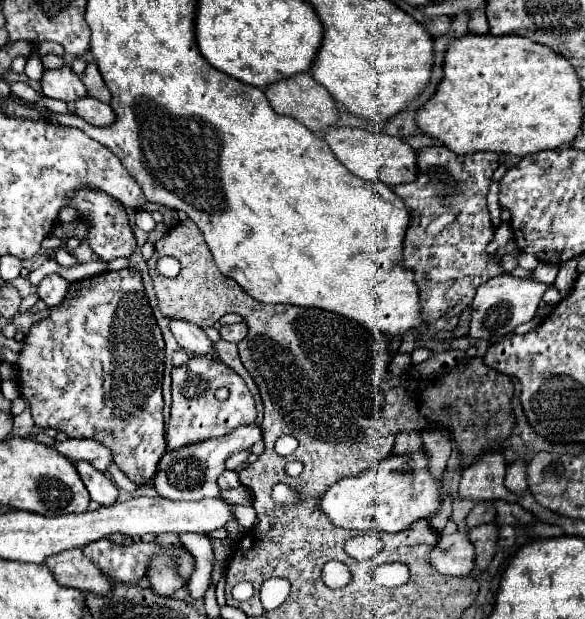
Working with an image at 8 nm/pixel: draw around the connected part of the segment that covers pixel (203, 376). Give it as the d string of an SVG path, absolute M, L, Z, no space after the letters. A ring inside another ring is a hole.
M191 357L191 361L185 367L173 369L173 405L165 433L169 449L183 447L187 443L197 443L199 439L213 439L219 435L227 435L227 431L233 431L237 423L255 423L255 417L257 417L255 403L245 381L225 363L217 363L215 359ZM219 387L227 387L231 391L225 403L215 399L215 391Z

